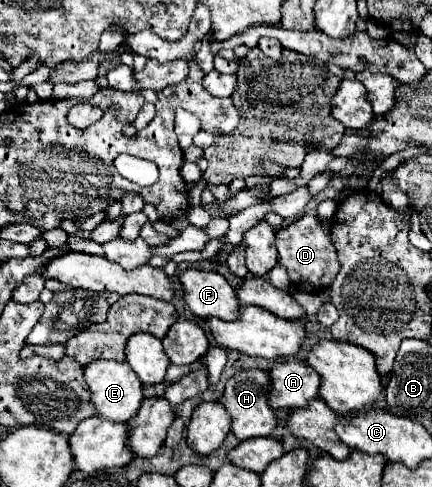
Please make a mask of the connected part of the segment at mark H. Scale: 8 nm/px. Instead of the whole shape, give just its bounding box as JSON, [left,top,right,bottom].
[219,370,277,440]

